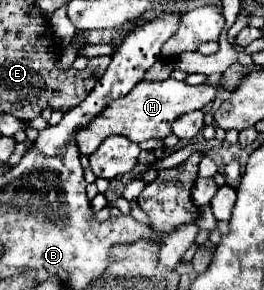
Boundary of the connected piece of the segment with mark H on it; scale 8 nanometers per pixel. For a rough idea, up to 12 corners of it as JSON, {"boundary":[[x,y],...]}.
{"boundary":[[147,82],[75,134],[89,156],[113,134],[165,138],[221,86]]}

